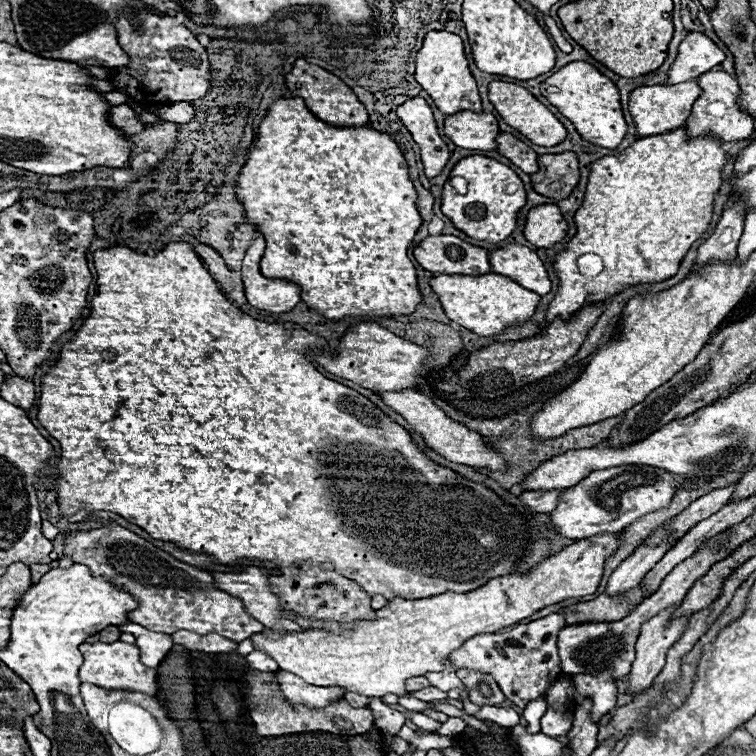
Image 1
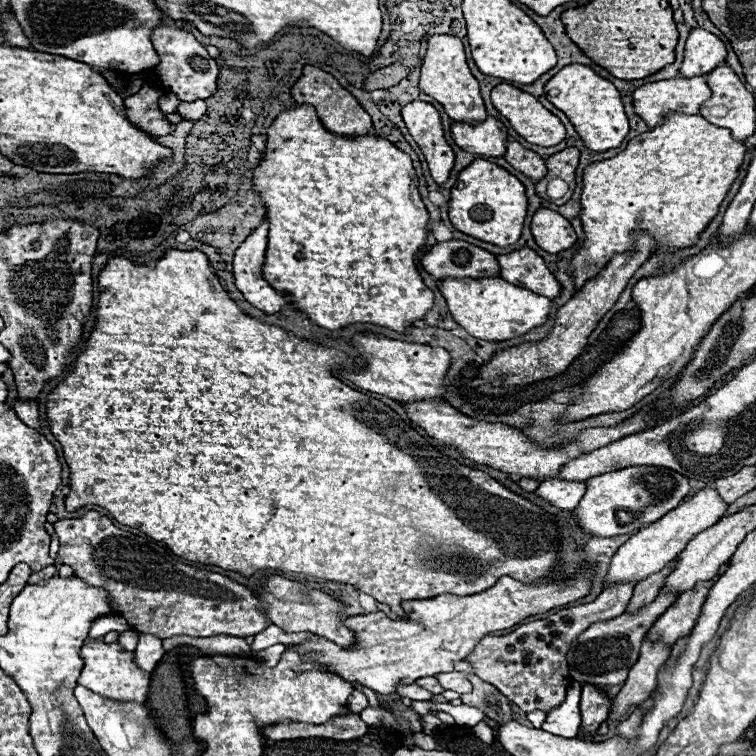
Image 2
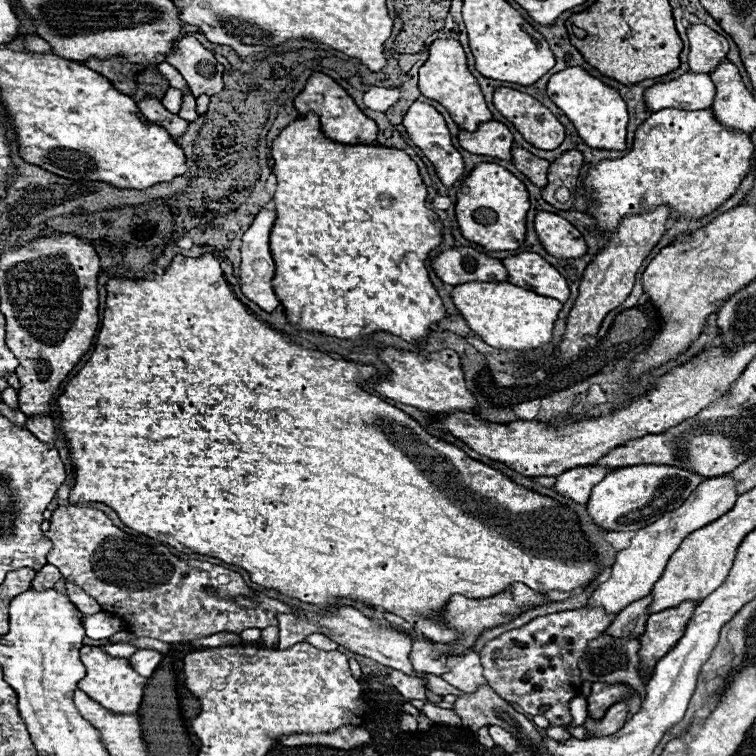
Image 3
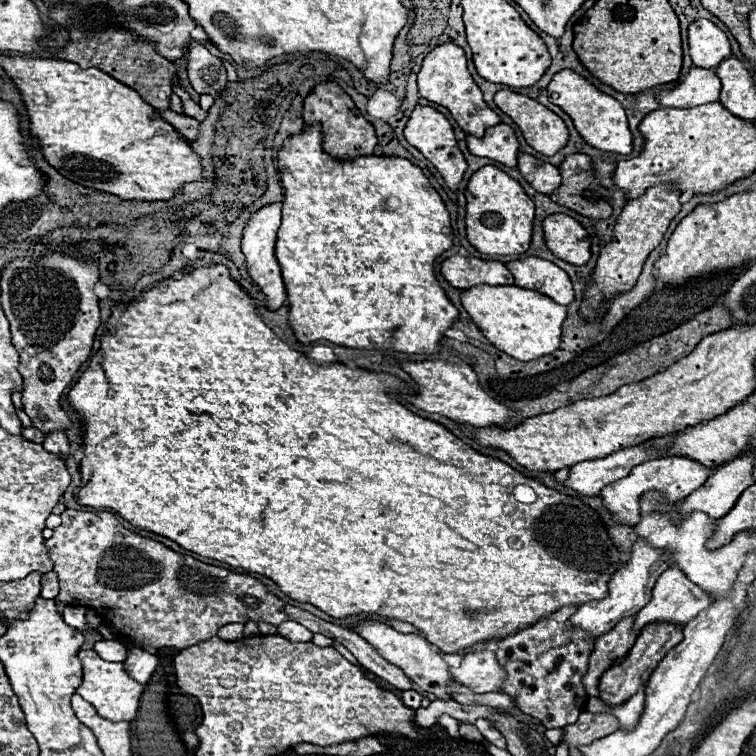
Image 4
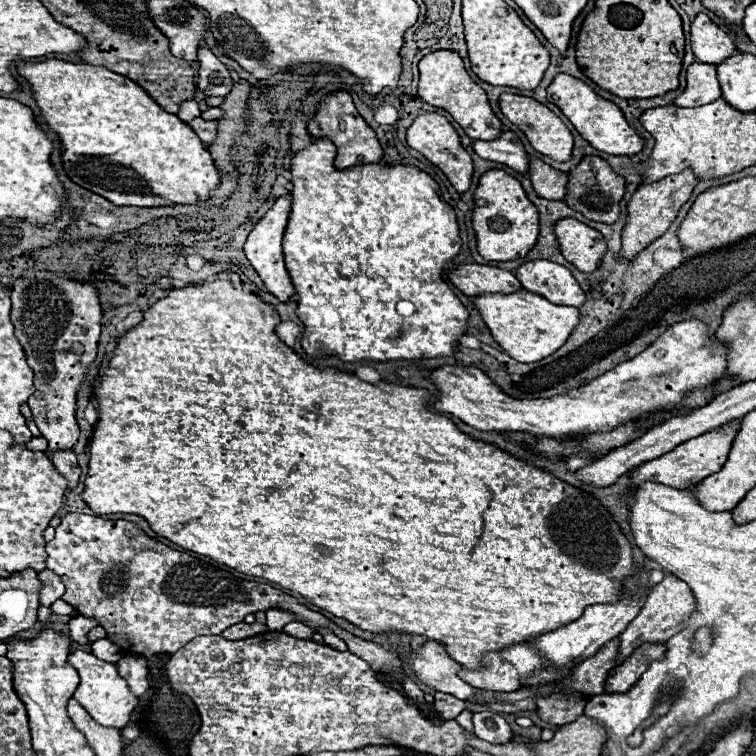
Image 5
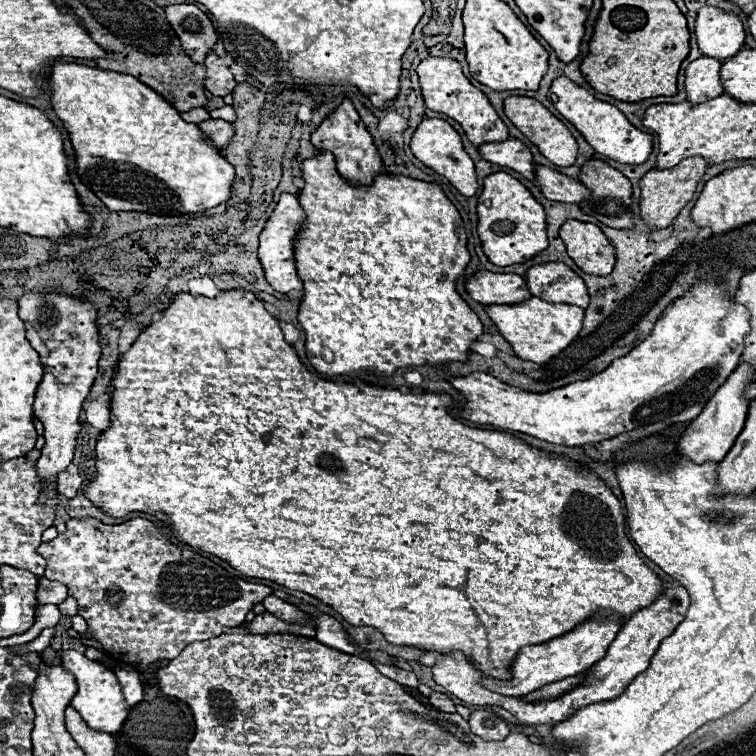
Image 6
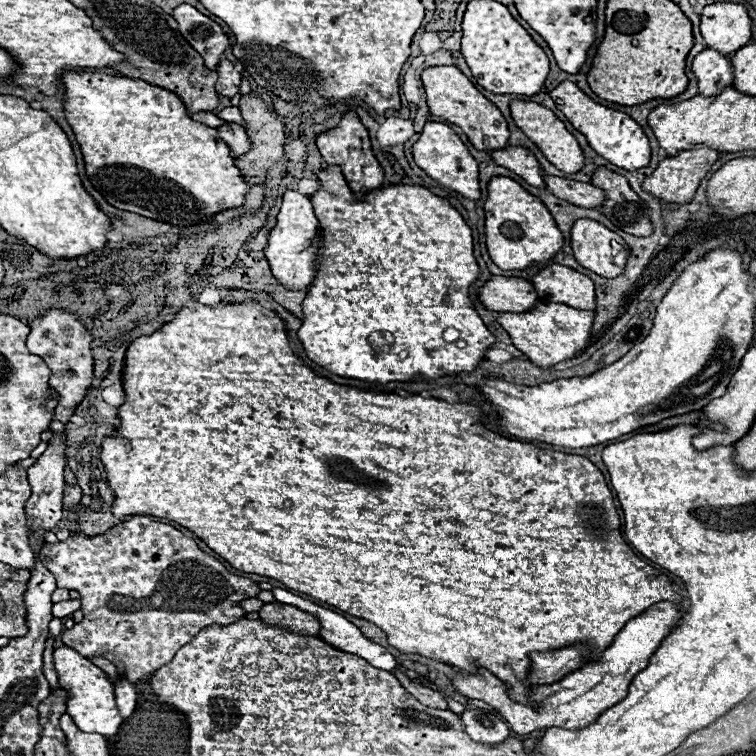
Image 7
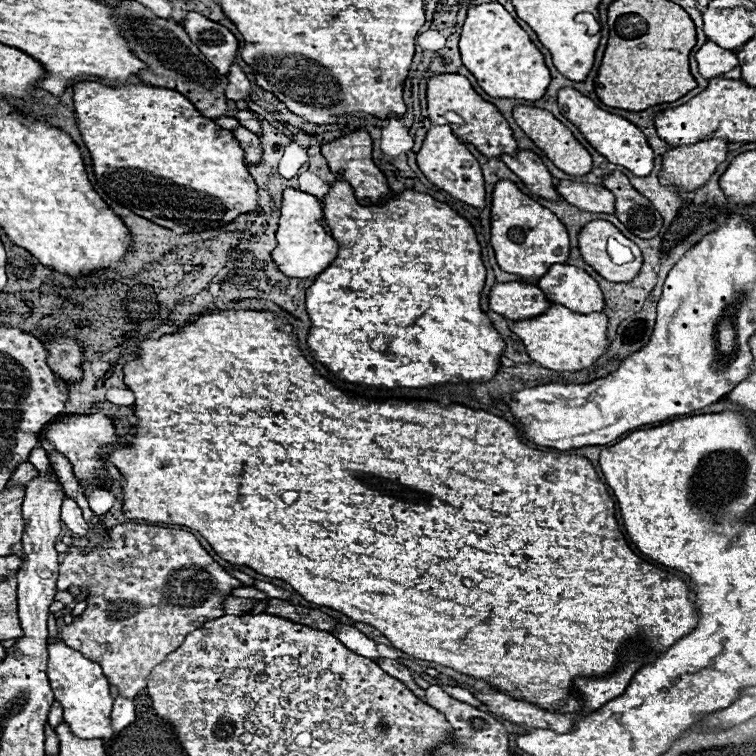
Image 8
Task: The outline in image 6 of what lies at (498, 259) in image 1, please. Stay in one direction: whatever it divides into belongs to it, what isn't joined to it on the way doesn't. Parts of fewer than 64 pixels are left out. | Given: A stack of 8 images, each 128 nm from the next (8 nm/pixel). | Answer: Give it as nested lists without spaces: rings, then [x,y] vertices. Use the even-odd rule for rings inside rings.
[[[562,262],[536,264],[524,278],[530,294],[546,302],[574,304],[580,308],[586,308],[590,302],[584,280]]]

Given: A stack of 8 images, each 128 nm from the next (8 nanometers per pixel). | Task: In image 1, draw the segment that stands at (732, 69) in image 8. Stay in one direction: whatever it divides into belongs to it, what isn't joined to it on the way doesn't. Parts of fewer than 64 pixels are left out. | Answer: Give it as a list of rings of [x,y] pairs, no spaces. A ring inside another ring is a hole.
[[[688,80],[682,84],[674,84],[674,86],[656,84],[656,86],[636,88],[630,94],[630,108],[628,108],[634,118],[634,124],[636,124],[636,138],[644,138],[644,136],[652,136],[652,134],[666,134],[666,132],[672,132],[672,130],[684,126],[690,116],[690,108],[698,100],[700,92],[702,90],[698,88],[696,80]]]

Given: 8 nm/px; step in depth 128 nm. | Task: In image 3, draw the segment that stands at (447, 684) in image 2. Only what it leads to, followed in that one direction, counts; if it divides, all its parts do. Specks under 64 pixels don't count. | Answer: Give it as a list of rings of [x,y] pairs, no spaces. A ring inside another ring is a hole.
[[[468,652],[464,656],[452,656],[448,660],[448,668],[450,672],[446,672],[442,678],[454,688],[462,690],[464,694],[472,694],[478,684],[486,684],[486,678],[482,676],[480,656],[476,652]]]

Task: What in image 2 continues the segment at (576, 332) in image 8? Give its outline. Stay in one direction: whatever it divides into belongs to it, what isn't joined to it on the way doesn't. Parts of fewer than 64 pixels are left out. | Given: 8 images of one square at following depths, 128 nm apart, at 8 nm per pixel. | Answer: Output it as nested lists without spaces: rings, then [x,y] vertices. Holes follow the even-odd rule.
[[[500,276],[494,278],[446,278],[440,280],[440,292],[448,302],[448,310],[456,324],[460,324],[470,336],[480,340],[508,340],[526,334],[534,326],[546,322],[550,312],[550,300],[538,296],[526,288],[514,286]]]

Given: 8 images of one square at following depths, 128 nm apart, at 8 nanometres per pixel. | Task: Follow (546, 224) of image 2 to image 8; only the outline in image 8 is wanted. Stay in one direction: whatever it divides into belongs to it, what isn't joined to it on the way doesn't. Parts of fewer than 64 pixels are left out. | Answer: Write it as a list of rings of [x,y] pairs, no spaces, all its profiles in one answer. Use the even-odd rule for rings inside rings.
[[[592,220],[588,222],[578,234],[578,250],[586,264],[590,264],[602,278],[610,282],[630,282],[642,266],[642,252],[640,248],[630,242],[626,236],[620,234],[616,226],[606,220]],[[616,238],[620,244],[628,246],[634,254],[634,260],[622,266],[616,266],[606,250],[606,240]]]

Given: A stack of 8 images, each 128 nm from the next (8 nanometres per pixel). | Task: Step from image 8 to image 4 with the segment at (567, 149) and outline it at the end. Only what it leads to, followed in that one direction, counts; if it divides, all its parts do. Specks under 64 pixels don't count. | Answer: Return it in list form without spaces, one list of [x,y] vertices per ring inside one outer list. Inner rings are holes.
[[[500,90],[494,94],[494,104],[516,122],[522,136],[534,150],[546,156],[554,156],[566,146],[566,124],[540,102],[510,90]]]

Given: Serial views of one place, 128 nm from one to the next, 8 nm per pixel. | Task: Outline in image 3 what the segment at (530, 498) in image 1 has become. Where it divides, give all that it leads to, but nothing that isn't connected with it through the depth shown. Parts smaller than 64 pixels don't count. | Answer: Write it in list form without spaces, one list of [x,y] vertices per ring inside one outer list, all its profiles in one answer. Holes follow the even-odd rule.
[[[584,466],[584,468],[572,468],[570,472],[564,472],[562,476],[558,476],[556,478],[556,484],[554,484],[554,490],[558,492],[558,494],[562,494],[562,496],[566,496],[566,498],[570,498],[570,500],[574,500],[576,504],[586,504],[586,500],[588,500],[588,496],[590,496],[590,492],[592,492],[592,488],[602,480],[602,476],[606,476],[608,472],[612,472],[612,470],[608,470],[608,468],[602,468],[602,466]]]

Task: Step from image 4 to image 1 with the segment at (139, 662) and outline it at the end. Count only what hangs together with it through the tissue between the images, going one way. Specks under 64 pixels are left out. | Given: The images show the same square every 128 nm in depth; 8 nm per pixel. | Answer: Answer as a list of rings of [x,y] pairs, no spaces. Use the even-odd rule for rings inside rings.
[[[128,622],[128,624],[122,624],[118,626],[120,632],[130,632],[136,636],[136,644],[140,648],[140,660],[144,666],[152,666],[152,668],[158,668],[160,662],[166,658],[166,654],[170,652],[172,648],[172,636],[170,634],[162,634],[162,632],[152,632],[152,630],[146,630],[144,626],[140,624],[134,624],[134,622]]]

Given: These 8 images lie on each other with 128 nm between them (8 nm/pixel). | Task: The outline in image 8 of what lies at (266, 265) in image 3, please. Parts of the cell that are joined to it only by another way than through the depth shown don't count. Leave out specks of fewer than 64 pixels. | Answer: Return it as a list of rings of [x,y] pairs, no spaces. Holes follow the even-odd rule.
[[[294,188],[284,190],[282,216],[280,216],[278,230],[276,230],[278,246],[272,250],[274,264],[280,268],[280,272],[284,272],[290,278],[316,278],[336,258],[338,244],[324,230],[322,220],[324,220],[324,216],[322,216],[318,198],[314,198],[306,192],[294,190]]]

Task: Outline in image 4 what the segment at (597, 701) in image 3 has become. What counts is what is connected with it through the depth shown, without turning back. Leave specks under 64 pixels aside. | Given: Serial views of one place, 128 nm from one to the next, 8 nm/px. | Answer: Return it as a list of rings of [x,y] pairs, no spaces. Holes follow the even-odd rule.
[[[648,624],[642,628],[640,632],[642,636],[636,638],[636,644],[632,646],[632,650],[628,652],[628,658],[626,662],[622,662],[620,666],[614,666],[610,668],[608,672],[602,674],[600,678],[600,700],[608,706],[618,706],[618,704],[624,704],[626,700],[630,700],[640,688],[646,686],[650,674],[654,672],[656,664],[662,660],[662,656],[666,656],[666,652],[670,648],[674,648],[674,644],[678,644],[678,640],[682,640],[682,626],[678,624]]]

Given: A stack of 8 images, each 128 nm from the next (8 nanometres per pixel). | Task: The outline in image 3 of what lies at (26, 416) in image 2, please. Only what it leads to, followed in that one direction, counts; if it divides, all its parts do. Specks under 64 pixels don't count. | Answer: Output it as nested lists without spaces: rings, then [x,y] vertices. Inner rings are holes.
[[[28,416],[26,428],[42,442],[54,444],[56,440],[56,426],[54,426],[54,420],[48,416]]]

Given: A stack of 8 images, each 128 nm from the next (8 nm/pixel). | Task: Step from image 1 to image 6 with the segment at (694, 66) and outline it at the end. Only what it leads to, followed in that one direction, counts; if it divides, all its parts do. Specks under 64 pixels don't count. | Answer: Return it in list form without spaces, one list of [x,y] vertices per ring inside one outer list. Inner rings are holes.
[[[700,8],[698,10],[696,40],[698,40],[698,48],[700,48],[702,56],[714,56],[718,60],[732,58],[736,52],[740,52],[744,38],[746,38],[746,34],[744,34],[742,22],[738,20],[736,14],[724,12],[724,10],[718,10],[718,8]]]

